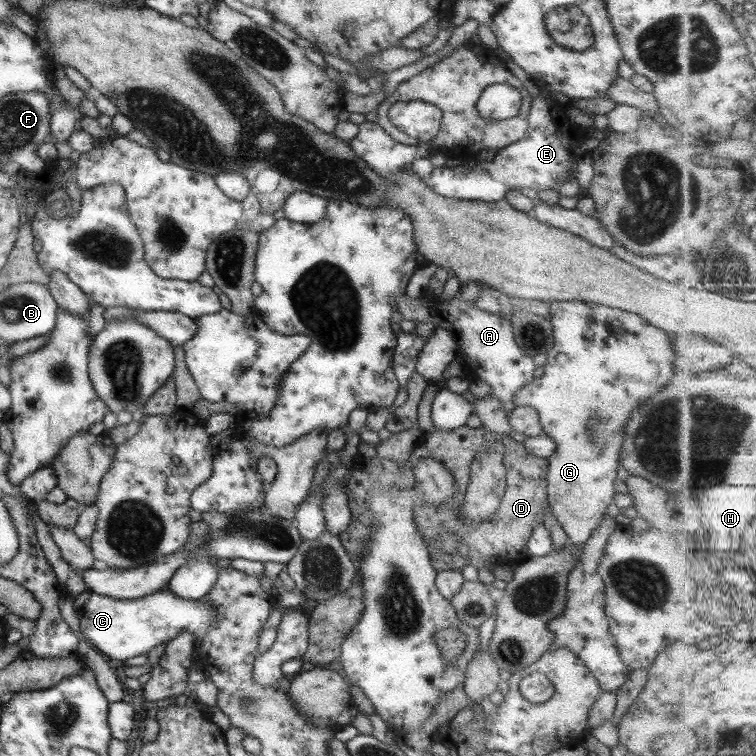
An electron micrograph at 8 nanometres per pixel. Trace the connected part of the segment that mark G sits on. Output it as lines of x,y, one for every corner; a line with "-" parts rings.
551,301
549,302
548,319
552,324
553,342
551,348
546,352
546,361
542,364
543,374
538,378
531,379
524,387
519,388
515,396
512,398
515,407
529,406
536,410
538,414
540,425
543,432
554,442
553,452
546,458
548,462
546,470
546,502
551,507
553,517
561,526
561,529
567,536
565,544
583,545
591,534
599,527
601,519
605,516
605,509
611,504
611,499
615,495
613,483
615,482
615,470
620,462
620,453
622,450
624,426
627,424
627,418
630,414
647,398
655,396
663,386
669,382
671,374
677,372
672,362
675,354
671,348
671,340
663,334
661,329
657,330
654,326
649,326
649,323
636,314
621,310
615,307
607,307
599,305
598,303
578,301

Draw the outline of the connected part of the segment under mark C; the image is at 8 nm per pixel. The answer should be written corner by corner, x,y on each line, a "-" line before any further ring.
167,583
148,595
125,600
101,597
86,590
73,599
73,608
85,641
101,655
120,661
146,654
153,646
170,643
183,631
193,635
194,639
203,639
205,629
211,627
216,616
209,601
178,597
168,589

